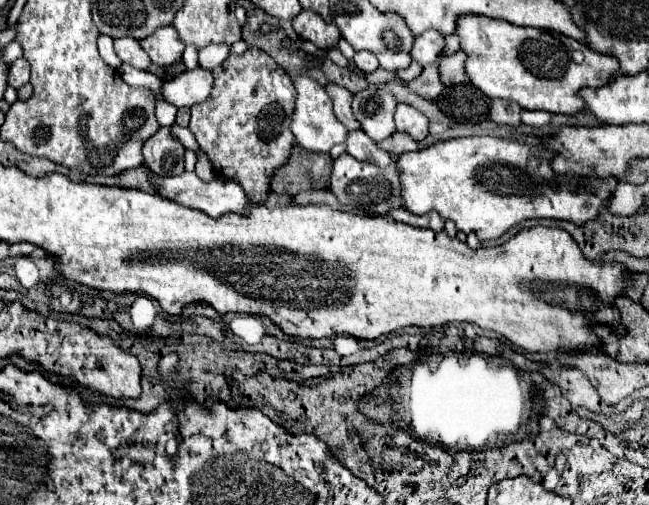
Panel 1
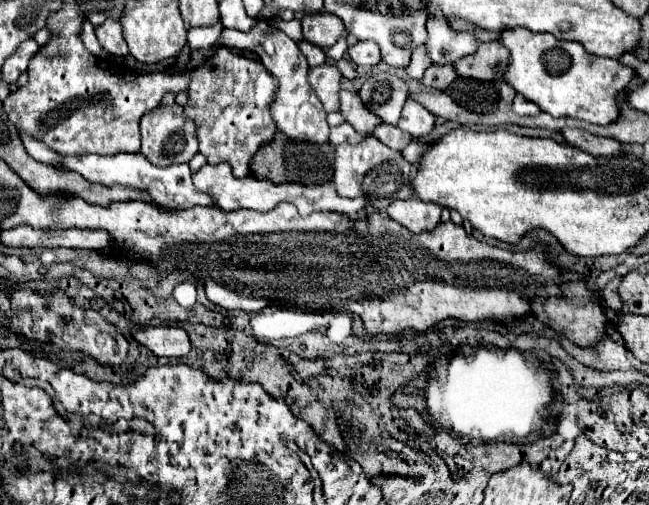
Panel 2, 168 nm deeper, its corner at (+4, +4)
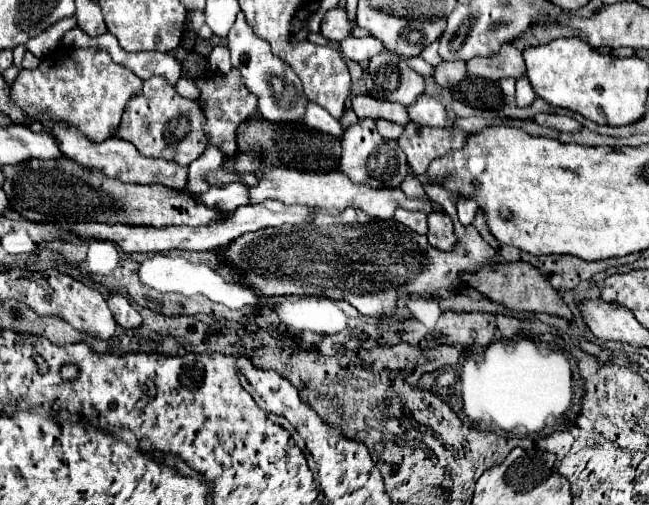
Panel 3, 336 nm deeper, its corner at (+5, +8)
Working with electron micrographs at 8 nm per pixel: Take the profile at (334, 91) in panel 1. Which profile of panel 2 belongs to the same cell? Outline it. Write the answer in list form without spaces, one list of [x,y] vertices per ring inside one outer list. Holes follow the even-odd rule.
[[[340,91],[340,113],[362,135],[372,133],[382,123],[378,115],[374,115],[372,111],[364,107],[360,95],[352,91]]]

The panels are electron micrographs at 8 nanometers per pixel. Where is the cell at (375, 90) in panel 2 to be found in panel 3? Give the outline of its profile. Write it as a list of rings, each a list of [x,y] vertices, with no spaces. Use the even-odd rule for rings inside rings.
[[[395,53],[371,59],[369,69],[367,91],[375,99],[387,99],[409,107],[425,91],[423,77],[409,69]]]

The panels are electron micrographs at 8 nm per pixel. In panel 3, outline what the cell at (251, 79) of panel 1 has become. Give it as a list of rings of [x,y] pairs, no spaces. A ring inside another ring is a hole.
[[[231,69],[231,73],[227,75],[211,75],[205,79],[197,79],[197,87],[201,91],[197,103],[205,115],[205,135],[207,135],[207,143],[217,147],[225,157],[233,157],[237,153],[237,129],[241,123],[245,123],[251,115],[257,113],[259,109],[259,99],[255,99],[255,95],[251,95],[251,91],[247,91],[247,87],[243,87],[243,79],[239,79],[239,71]]]

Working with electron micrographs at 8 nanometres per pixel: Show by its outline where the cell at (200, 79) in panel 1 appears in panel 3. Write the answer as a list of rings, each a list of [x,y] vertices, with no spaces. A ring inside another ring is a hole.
[[[67,49],[39,63],[37,69],[21,69],[11,83],[9,97],[21,105],[27,115],[43,119],[43,123],[67,123],[81,131],[91,143],[103,143],[115,137],[125,105],[143,89],[143,81],[129,69],[115,65],[103,51],[75,51]]]

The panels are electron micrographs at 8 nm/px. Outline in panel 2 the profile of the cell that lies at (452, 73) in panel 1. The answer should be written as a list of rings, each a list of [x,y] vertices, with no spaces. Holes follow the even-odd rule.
[[[500,41],[482,43],[476,55],[456,61],[456,73],[460,77],[480,79],[480,81],[500,81],[510,63],[510,51]]]

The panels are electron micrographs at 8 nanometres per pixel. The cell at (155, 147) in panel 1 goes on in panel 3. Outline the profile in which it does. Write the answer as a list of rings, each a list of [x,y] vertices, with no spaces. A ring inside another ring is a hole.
[[[151,77],[145,81],[141,95],[133,97],[127,103],[117,137],[131,141],[145,157],[171,159],[187,167],[193,159],[197,159],[207,149],[203,123],[205,117],[195,101],[177,95],[175,87],[171,87],[163,77]]]

